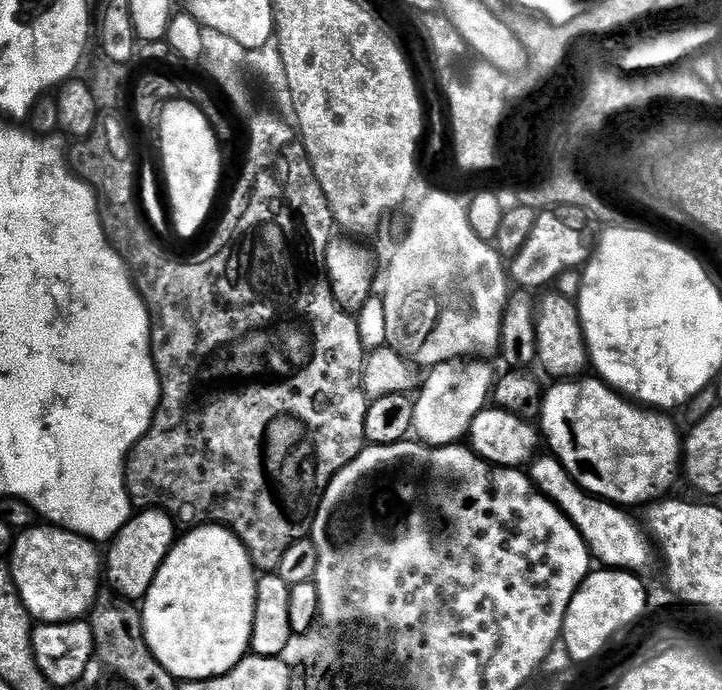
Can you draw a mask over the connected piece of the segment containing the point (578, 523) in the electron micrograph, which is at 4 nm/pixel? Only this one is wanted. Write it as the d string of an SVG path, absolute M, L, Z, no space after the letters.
M551 454L537 455L531 461L530 475L532 483L568 515L570 522L574 522L574 526L588 543L593 557L599 563L600 560L604 563L601 565L612 570L641 570L640 568L647 566L649 537L639 523L636 525L624 513L627 511L623 507L613 504L610 500L601 500L600 497L592 496L589 492L584 491L563 468L560 461Z

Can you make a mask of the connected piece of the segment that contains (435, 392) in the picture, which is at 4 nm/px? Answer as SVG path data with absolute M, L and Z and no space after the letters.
M483 359L447 360L444 364L436 365L423 377L415 397L416 404L414 400L411 409L411 427L423 443L433 446L454 444L467 437L472 420L484 411L492 395L494 371L490 365L483 364L480 360Z

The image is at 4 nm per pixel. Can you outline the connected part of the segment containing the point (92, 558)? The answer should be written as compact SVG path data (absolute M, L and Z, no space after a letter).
M43 526L32 528L15 537L10 549L10 571L16 584L16 593L24 603L29 617L45 624L60 624L63 620L74 620L83 617L91 609L98 598L102 585L102 556L96 553L97 545L93 541L79 536L77 532L69 532L66 528Z

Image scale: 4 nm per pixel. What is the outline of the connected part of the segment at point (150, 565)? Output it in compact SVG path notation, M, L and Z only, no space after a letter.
M140 510L124 524L123 530L113 536L107 545L106 580L117 597L128 602L143 601L150 590L168 551L178 539L178 528L171 516L163 510Z

